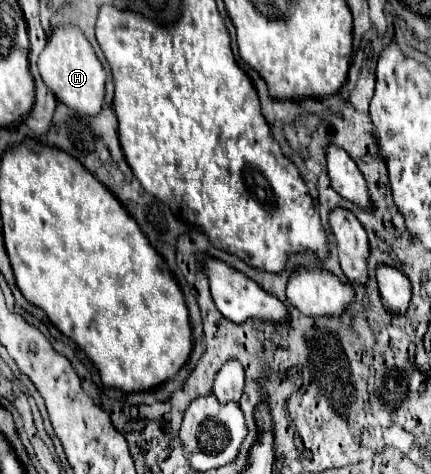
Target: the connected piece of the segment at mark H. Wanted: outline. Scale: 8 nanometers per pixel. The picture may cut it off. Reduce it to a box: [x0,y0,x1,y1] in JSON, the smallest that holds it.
[39,24,107,116]

